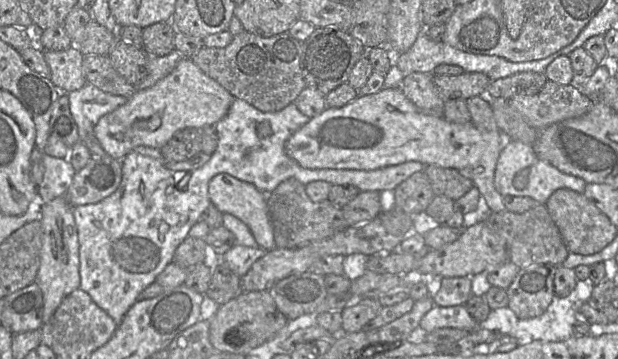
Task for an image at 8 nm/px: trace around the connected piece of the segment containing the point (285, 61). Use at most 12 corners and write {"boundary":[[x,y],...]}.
{"boundary":[[242,31],[191,60],[233,97],[278,112],[307,87],[303,41]]}

